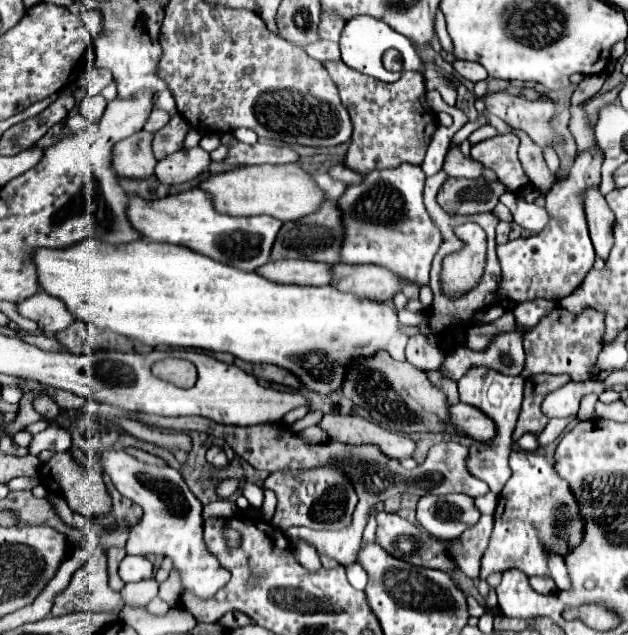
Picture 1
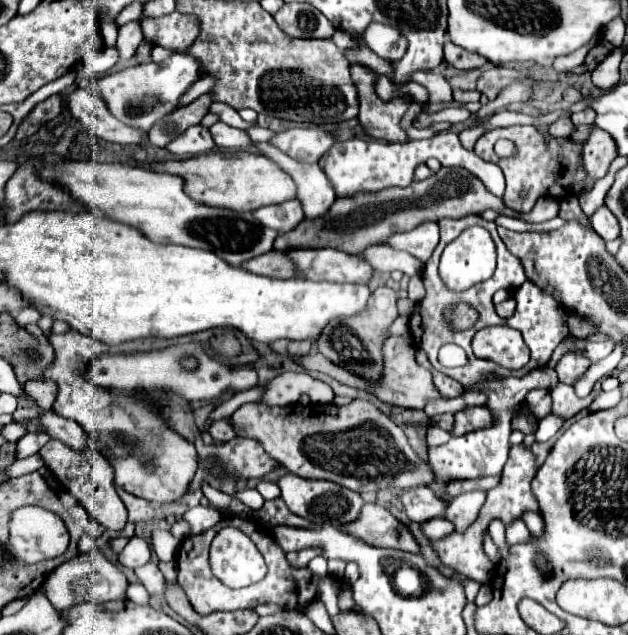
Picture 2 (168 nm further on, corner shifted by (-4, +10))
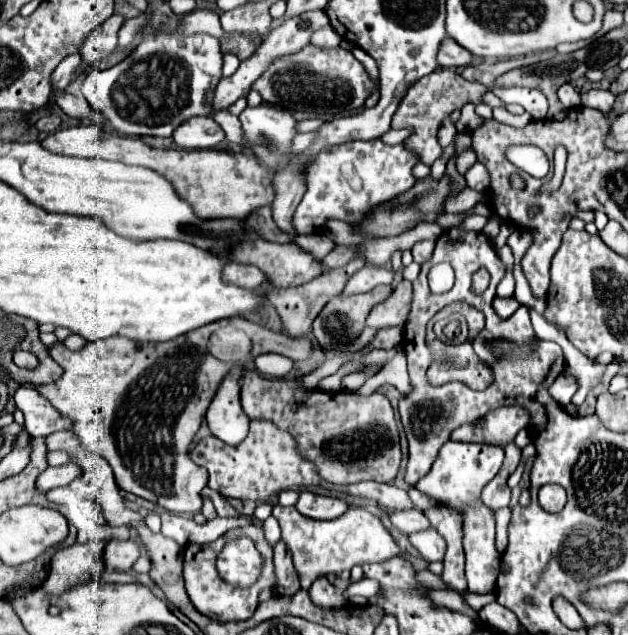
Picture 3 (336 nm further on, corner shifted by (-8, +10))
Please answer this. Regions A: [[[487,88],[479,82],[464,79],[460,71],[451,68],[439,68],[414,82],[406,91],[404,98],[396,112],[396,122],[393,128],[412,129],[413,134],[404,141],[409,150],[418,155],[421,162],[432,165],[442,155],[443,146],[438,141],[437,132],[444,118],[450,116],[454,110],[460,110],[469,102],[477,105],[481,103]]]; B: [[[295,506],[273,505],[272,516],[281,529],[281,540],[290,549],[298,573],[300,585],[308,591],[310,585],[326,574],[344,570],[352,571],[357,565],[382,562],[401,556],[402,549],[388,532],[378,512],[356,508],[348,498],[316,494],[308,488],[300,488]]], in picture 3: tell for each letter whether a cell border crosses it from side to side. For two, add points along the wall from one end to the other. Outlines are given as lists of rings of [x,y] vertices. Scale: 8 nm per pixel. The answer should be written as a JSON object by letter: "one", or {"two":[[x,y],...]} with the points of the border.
{"A":"one","B":{"two":[[352,504],[339,516],[325,520],[306,516],[300,513],[295,506]]}}

